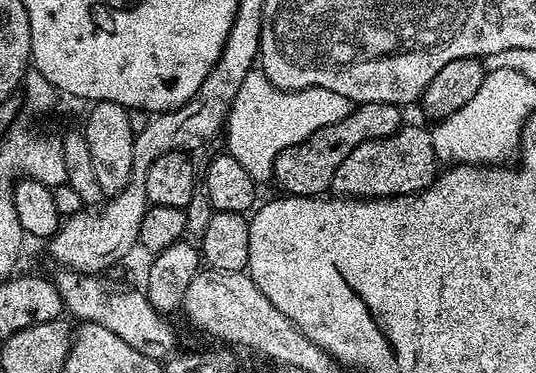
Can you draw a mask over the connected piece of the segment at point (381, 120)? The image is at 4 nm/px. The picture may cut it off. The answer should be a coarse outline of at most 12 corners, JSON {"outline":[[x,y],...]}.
{"outline":[[393,103],[352,106],[275,158],[280,192],[322,196],[353,149],[405,123]]}

